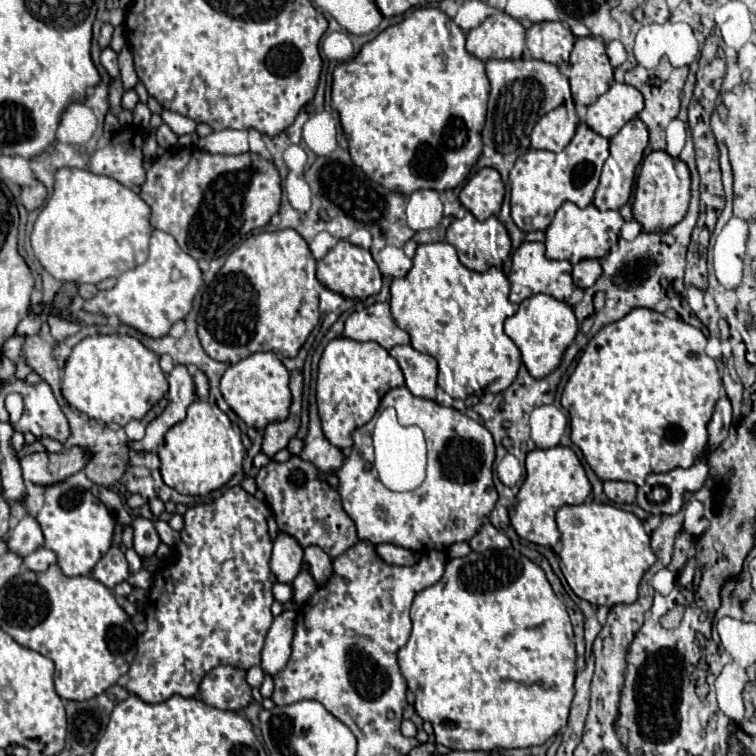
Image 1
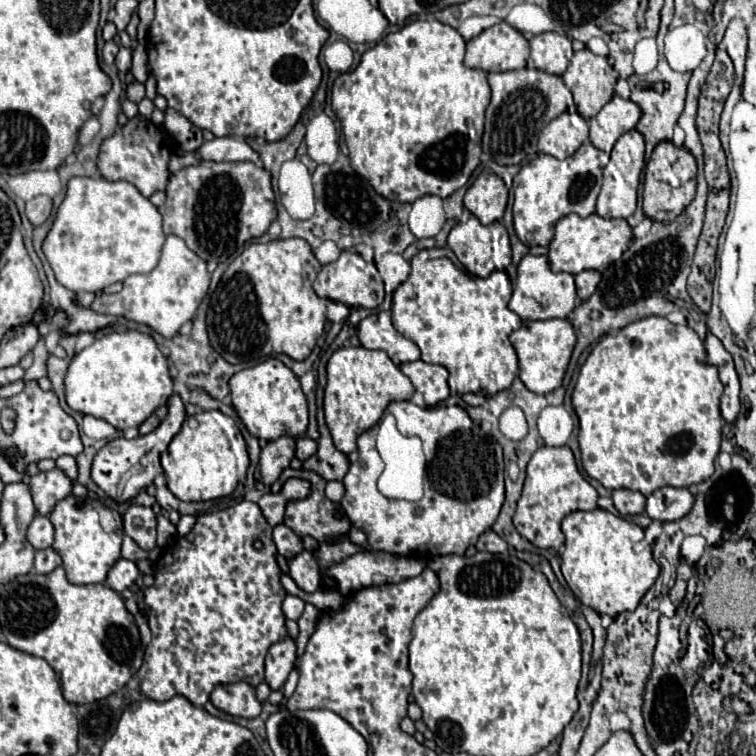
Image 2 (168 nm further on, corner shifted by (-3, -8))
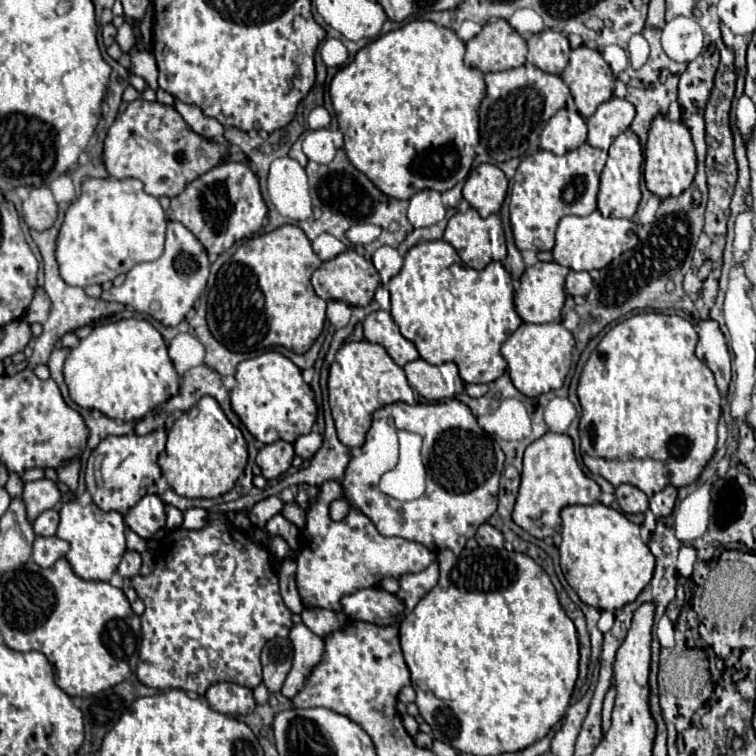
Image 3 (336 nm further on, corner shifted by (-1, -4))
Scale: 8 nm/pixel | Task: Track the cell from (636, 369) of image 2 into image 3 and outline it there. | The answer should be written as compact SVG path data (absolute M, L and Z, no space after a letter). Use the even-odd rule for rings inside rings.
M639 312L633 314L631 318L615 324L599 342L597 350L589 356L587 364L585 364L585 372L579 378L579 386L577 386L577 396L581 402L581 422L579 422L579 434L581 434L581 456L583 456L583 464L593 472L603 476L605 480L609 480L615 488L619 484L631 484L637 486L639 490L643 490L647 496L653 496L657 492L661 492L665 486L673 486L673 488L681 488L681 486L689 486L693 484L699 474L703 472L703 468L707 466L707 462L713 458L715 454L715 444L717 444L717 424L719 424L719 416L721 416L721 394L719 388L715 384L713 372L695 356L695 346L697 346L697 332L695 326L677 316L677 314L659 314L659 312Z

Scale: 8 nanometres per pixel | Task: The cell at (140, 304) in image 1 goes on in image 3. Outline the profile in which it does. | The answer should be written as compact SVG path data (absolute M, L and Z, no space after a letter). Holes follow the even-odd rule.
M169 222L165 234L165 252L155 262L135 264L121 286L113 286L101 294L103 300L129 304L137 312L149 314L165 326L177 326L201 296L209 276L209 260L203 244L181 224Z

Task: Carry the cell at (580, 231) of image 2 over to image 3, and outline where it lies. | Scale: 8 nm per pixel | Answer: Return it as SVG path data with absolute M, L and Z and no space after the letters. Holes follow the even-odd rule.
M599 210L581 218L581 216L565 216L557 226L557 242L553 248L553 258L561 266L569 270L601 270L611 264L625 250L637 246L637 224L633 220L617 220L605 218Z

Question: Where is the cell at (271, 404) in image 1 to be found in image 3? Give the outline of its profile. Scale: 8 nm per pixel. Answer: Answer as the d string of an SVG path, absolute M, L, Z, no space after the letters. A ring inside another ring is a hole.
M263 352L257 358L243 360L235 372L237 384L231 390L231 408L241 418L249 434L261 444L277 440L295 442L299 436L311 432L317 420L315 394L307 382L303 382L301 370L279 352Z

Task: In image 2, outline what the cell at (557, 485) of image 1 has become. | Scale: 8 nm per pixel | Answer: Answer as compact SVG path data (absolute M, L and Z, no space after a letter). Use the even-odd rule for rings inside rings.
M541 446L527 464L527 478L523 494L517 502L513 524L517 532L537 548L559 548L565 542L561 534L561 520L575 510L595 510L597 490L581 476L569 446L549 448Z

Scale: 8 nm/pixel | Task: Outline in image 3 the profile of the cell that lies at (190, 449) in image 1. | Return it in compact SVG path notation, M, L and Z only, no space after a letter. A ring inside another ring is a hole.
M203 396L197 402L199 414L189 418L183 412L171 426L164 451L158 464L169 486L185 498L217 498L229 492L247 464L247 444L239 428L235 428L223 414L219 402L211 396Z

